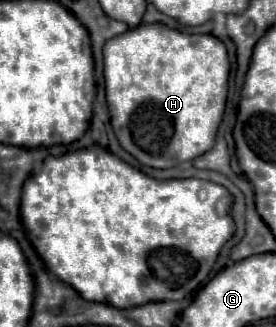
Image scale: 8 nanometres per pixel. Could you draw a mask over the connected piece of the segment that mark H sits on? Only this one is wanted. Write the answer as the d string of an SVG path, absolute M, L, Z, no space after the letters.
M139 25L123 35L109 39L103 47L105 97L111 127L119 145L139 163L155 169L169 169L193 161L215 143L227 101L229 59L225 45L213 35L183 35L163 25Z

